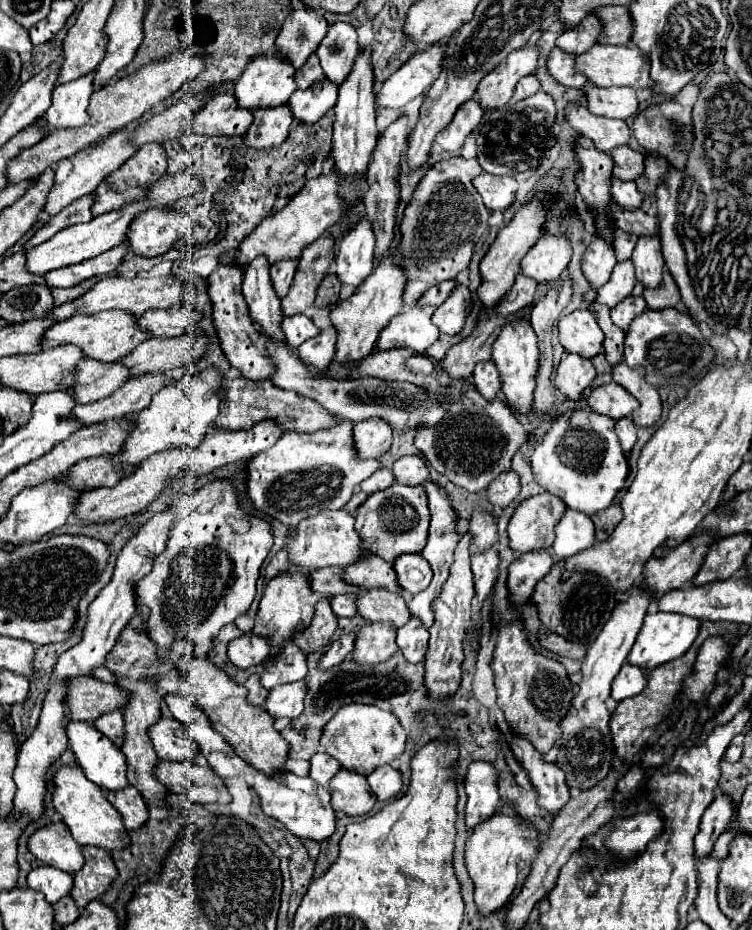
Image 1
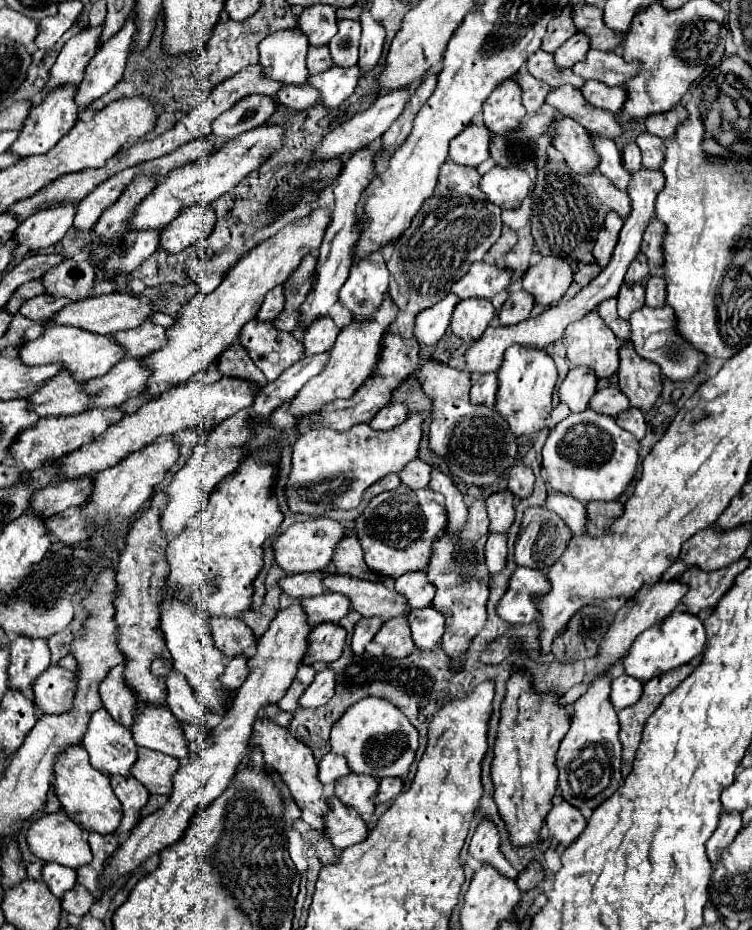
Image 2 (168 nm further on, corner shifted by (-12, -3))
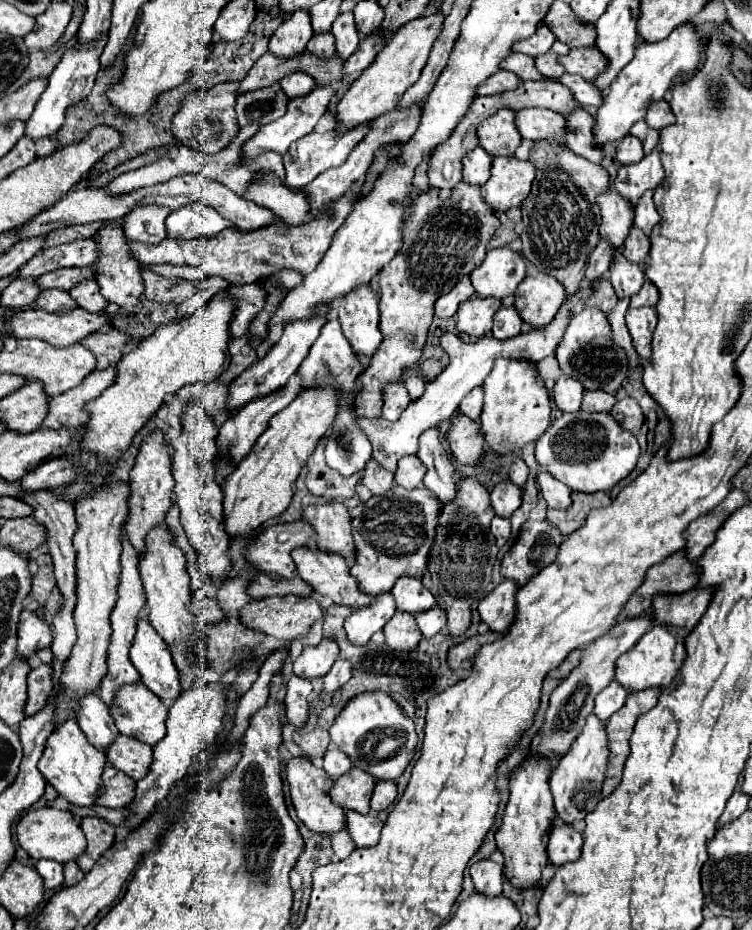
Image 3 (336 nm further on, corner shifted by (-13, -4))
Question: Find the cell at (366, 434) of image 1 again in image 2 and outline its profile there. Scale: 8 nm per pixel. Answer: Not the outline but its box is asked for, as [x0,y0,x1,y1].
[369,403,407,431]

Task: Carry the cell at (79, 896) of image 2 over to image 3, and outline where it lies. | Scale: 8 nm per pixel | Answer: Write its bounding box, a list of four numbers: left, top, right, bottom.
[64,862,84,886]

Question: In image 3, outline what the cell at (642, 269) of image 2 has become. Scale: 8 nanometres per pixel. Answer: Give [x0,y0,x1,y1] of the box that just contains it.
[624,226,650,264]

